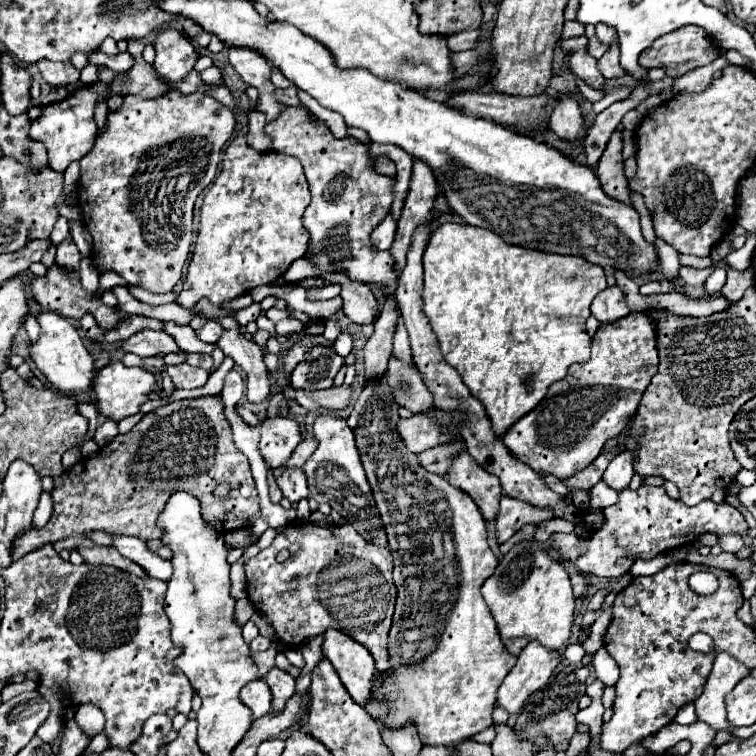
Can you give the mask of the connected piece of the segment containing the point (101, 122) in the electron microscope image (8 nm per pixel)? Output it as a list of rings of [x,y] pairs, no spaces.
[[[100,100],[100,102],[98,102],[98,106],[96,106],[96,114],[94,114],[94,120],[96,120],[96,126],[98,126],[98,130],[100,130],[100,132],[106,128],[106,116],[108,116],[106,100]]]

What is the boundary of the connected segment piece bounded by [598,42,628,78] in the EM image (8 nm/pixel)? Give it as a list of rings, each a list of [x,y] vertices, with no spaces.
[[[618,42],[610,44],[610,48],[606,50],[606,54],[598,60],[598,68],[604,74],[604,78],[620,78],[620,76],[628,74],[620,66],[620,44]]]

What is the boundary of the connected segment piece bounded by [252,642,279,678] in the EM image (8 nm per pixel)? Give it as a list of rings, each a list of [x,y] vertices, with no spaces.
[[[272,642],[269,649],[264,650],[264,652],[252,652],[252,658],[254,658],[256,666],[258,666],[260,678],[264,678],[264,676],[266,676],[266,672],[274,666],[274,658],[276,658],[276,654],[278,654],[278,652],[279,651],[276,649],[274,642]]]

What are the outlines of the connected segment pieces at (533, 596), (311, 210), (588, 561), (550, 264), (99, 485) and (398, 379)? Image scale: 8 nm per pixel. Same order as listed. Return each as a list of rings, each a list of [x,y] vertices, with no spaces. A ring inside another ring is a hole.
[[[532,540],[510,548],[510,552],[500,560],[496,572],[482,584],[480,590],[494,622],[498,624],[502,644],[512,656],[518,656],[532,640],[540,640],[540,644],[550,650],[560,650],[568,644],[574,614],[570,578],[560,562],[542,550],[542,544]]]
[[[284,106],[282,112],[278,114],[278,118],[264,126],[264,132],[272,138],[272,150],[296,156],[302,162],[306,180],[310,184],[312,202],[308,204],[306,214],[302,216],[302,224],[310,236],[308,250],[306,250],[304,258],[310,260],[314,264],[314,268],[322,268],[324,272],[346,272],[350,276],[350,280],[362,280],[364,284],[378,282],[378,284],[388,286],[388,284],[396,282],[398,276],[394,274],[394,268],[392,268],[394,266],[392,256],[388,252],[380,252],[380,250],[376,252],[370,244],[370,232],[390,212],[390,206],[394,200],[396,178],[382,176],[374,170],[376,158],[370,156],[370,144],[364,144],[352,136],[342,138],[342,140],[334,138],[330,128],[326,126],[326,122],[312,116],[306,106]]]
[[[644,486],[644,490],[628,490],[628,488],[620,490],[618,502],[614,506],[604,508],[602,514],[604,514],[604,522],[594,532],[590,532],[590,536],[586,540],[578,538],[576,534],[560,534],[560,532],[554,532],[550,538],[550,548],[558,552],[560,560],[566,566],[574,566],[582,574],[594,574],[594,576],[602,576],[602,578],[618,578],[620,574],[630,570],[630,566],[634,564],[636,558],[654,558],[660,552],[688,546],[700,534],[706,534],[706,532],[712,532],[718,536],[720,534],[744,534],[744,522],[746,522],[742,512],[736,510],[728,502],[716,504],[712,500],[702,500],[702,504],[686,506],[680,500],[670,498],[666,494],[666,490],[658,488],[658,486]]]
[[[446,222],[430,232],[422,264],[424,312],[440,350],[446,352],[444,360],[458,370],[472,396],[484,404],[498,436],[522,414],[528,414],[546,396],[548,386],[566,376],[570,364],[590,358],[590,336],[584,322],[590,316],[592,300],[606,288],[604,270],[596,264],[578,256],[510,246],[490,230],[454,222]]]
[[[202,396],[202,398],[178,400],[178,402],[160,406],[154,412],[144,414],[142,420],[128,434],[118,434],[108,446],[102,448],[100,454],[102,454],[102,460],[98,460],[98,454],[86,462],[80,460],[78,464],[74,464],[70,470],[66,470],[62,476],[54,480],[54,490],[52,490],[54,512],[50,522],[44,528],[32,526],[30,532],[22,532],[22,536],[14,540],[12,560],[22,558],[24,554],[48,542],[54,544],[72,534],[88,534],[92,530],[128,534],[140,540],[160,538],[162,532],[156,528],[156,518],[162,512],[168,496],[176,490],[184,490],[196,496],[202,502],[204,520],[210,526],[214,526],[220,534],[228,532],[230,528],[252,526],[254,520],[260,516],[258,492],[250,474],[250,464],[248,464],[248,458],[234,446],[230,424],[224,416],[224,404],[220,396]],[[220,482],[228,482],[234,492],[238,492],[242,486],[248,486],[252,494],[230,494],[230,498],[216,498],[212,490]]]
[[[390,358],[388,372],[386,372],[388,384],[392,386],[392,394],[400,406],[406,406],[408,410],[416,412],[428,412],[432,404],[432,394],[422,384],[422,378],[418,370],[396,358]]]

